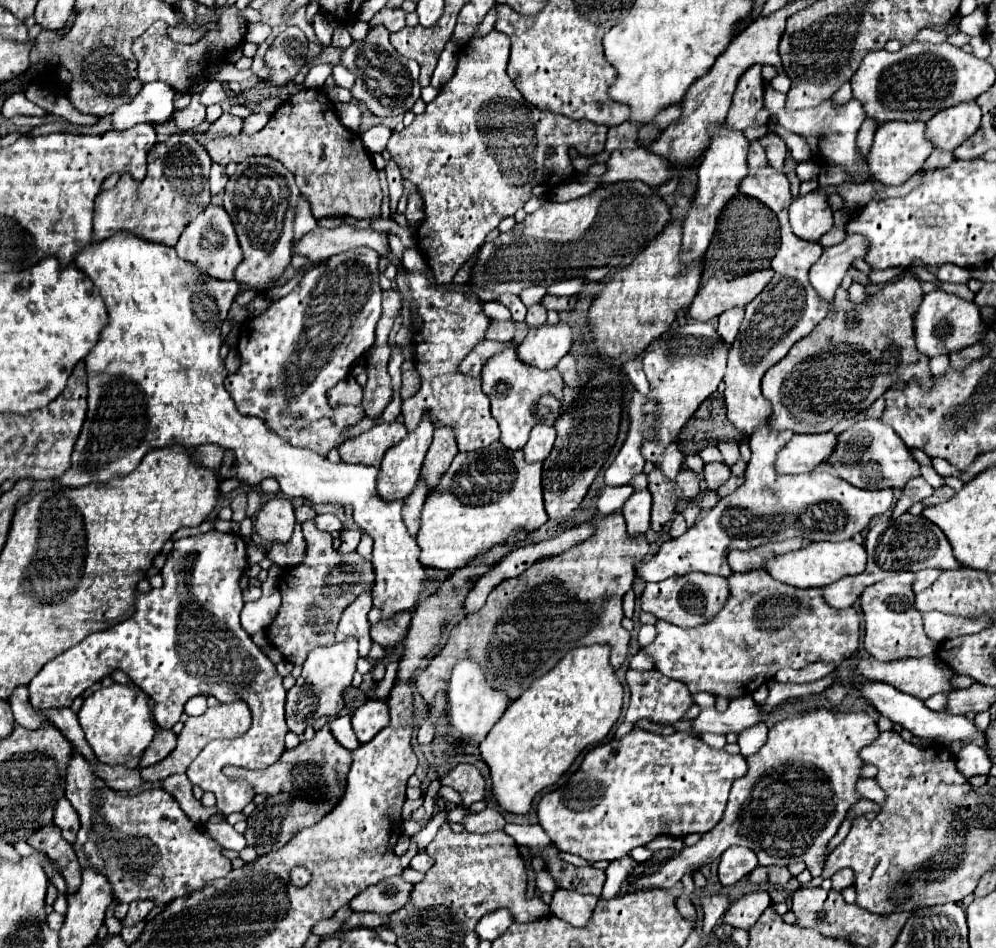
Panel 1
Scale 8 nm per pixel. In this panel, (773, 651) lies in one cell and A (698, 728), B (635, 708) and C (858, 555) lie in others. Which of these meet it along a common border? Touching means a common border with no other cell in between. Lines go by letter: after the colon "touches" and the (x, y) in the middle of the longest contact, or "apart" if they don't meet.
A: touches (706, 693)
B: touches (674, 678)
C: touches (788, 584)

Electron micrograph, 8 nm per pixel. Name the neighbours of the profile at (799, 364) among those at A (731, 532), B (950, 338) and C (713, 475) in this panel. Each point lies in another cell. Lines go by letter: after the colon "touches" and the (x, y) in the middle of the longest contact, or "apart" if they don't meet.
A: touches (781, 429)
B: touches (914, 332)
C: apart

